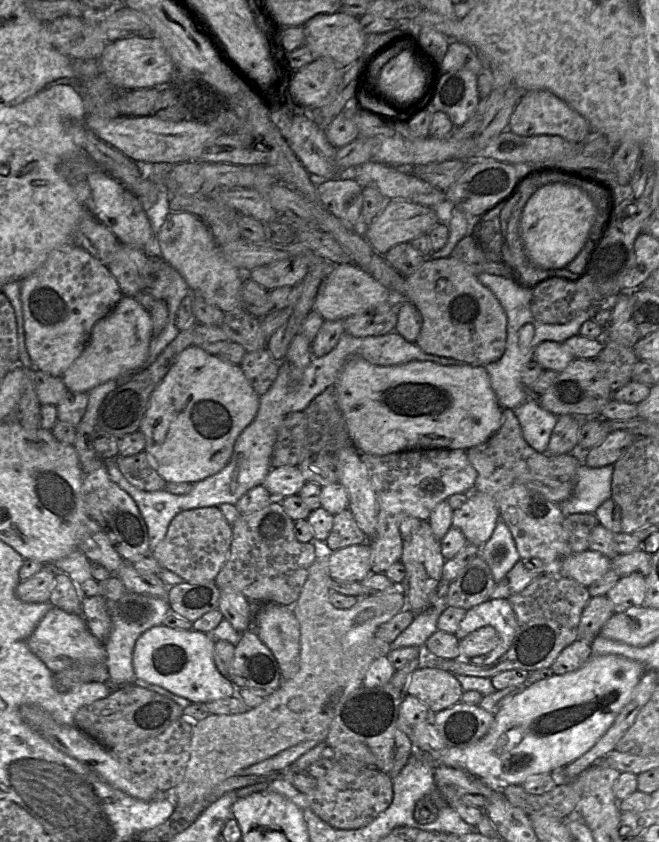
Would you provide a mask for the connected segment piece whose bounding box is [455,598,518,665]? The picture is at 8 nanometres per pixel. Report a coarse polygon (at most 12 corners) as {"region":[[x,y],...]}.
{"region":[[491,598],[469,610],[455,636],[492,626],[499,643],[469,658],[488,665],[511,647],[518,623],[508,599]]}

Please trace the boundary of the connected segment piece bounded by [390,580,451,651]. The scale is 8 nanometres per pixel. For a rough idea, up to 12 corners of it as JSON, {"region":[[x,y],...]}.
{"region":[[440,582],[437,601],[415,614],[390,650],[421,647],[437,630],[447,607],[449,582]]}

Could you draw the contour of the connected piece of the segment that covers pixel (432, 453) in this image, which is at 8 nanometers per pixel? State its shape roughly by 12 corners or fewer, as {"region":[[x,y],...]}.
{"region":[[466,450],[361,454],[378,501],[372,573],[401,560],[404,515],[472,492]]}

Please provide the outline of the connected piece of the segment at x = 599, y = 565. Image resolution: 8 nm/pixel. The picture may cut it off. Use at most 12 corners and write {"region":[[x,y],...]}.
{"region":[[586,550],[569,561],[568,577],[590,586],[612,560]]}

